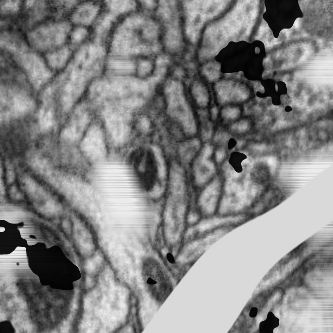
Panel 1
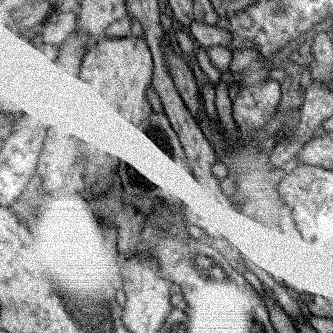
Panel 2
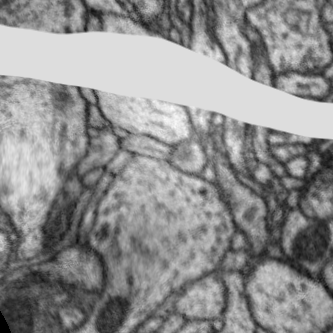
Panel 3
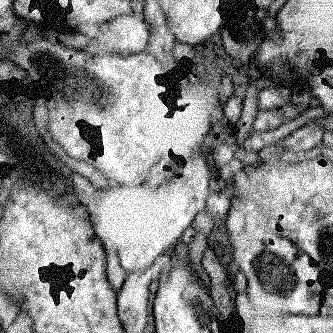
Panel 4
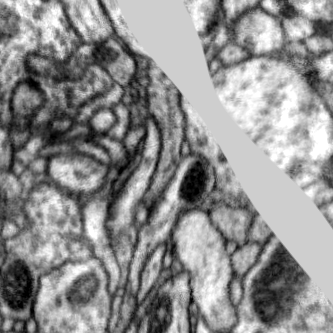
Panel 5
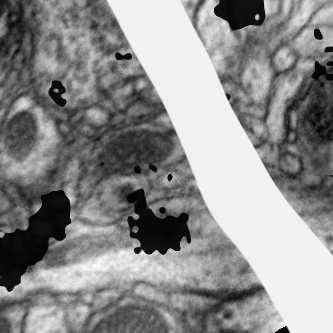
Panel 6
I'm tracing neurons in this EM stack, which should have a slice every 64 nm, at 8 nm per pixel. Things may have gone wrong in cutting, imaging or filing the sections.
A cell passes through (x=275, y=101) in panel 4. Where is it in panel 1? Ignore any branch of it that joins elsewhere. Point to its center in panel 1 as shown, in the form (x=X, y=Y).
(x=231, y=113)

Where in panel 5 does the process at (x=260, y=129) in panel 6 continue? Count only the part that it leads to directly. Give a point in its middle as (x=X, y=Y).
(x=231, y=54)

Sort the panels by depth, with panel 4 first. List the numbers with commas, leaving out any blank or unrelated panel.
4, 3, 5, 2, 1, 6

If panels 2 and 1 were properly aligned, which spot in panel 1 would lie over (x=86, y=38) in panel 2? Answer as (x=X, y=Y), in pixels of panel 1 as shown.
(x=98, y=60)

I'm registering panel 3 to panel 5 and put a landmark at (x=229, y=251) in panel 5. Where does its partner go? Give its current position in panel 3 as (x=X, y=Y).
(x=113, y=122)

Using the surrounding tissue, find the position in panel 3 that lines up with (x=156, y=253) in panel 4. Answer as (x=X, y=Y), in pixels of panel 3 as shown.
(x=140, y=28)

